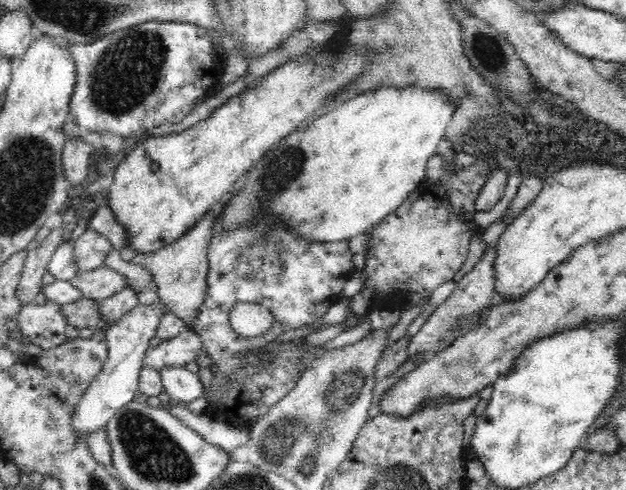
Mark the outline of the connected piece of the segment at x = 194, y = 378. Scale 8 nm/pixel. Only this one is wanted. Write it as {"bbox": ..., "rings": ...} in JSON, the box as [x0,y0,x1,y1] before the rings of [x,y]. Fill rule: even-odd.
{"bbox":[159,366,204,404],"rings":[[[169,366],[159,369],[165,392],[171,400],[189,404],[204,395],[203,383],[199,376],[185,368],[185,366]]]}

